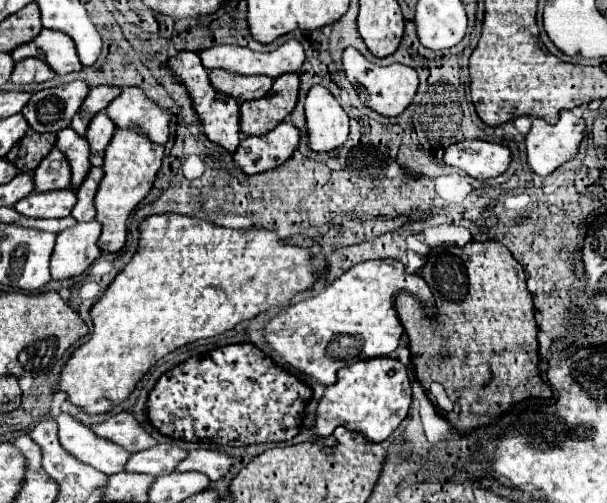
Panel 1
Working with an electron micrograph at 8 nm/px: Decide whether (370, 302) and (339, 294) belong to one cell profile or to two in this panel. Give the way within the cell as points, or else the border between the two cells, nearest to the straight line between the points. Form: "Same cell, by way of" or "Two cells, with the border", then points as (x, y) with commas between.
Same cell, by way of (357, 296)

